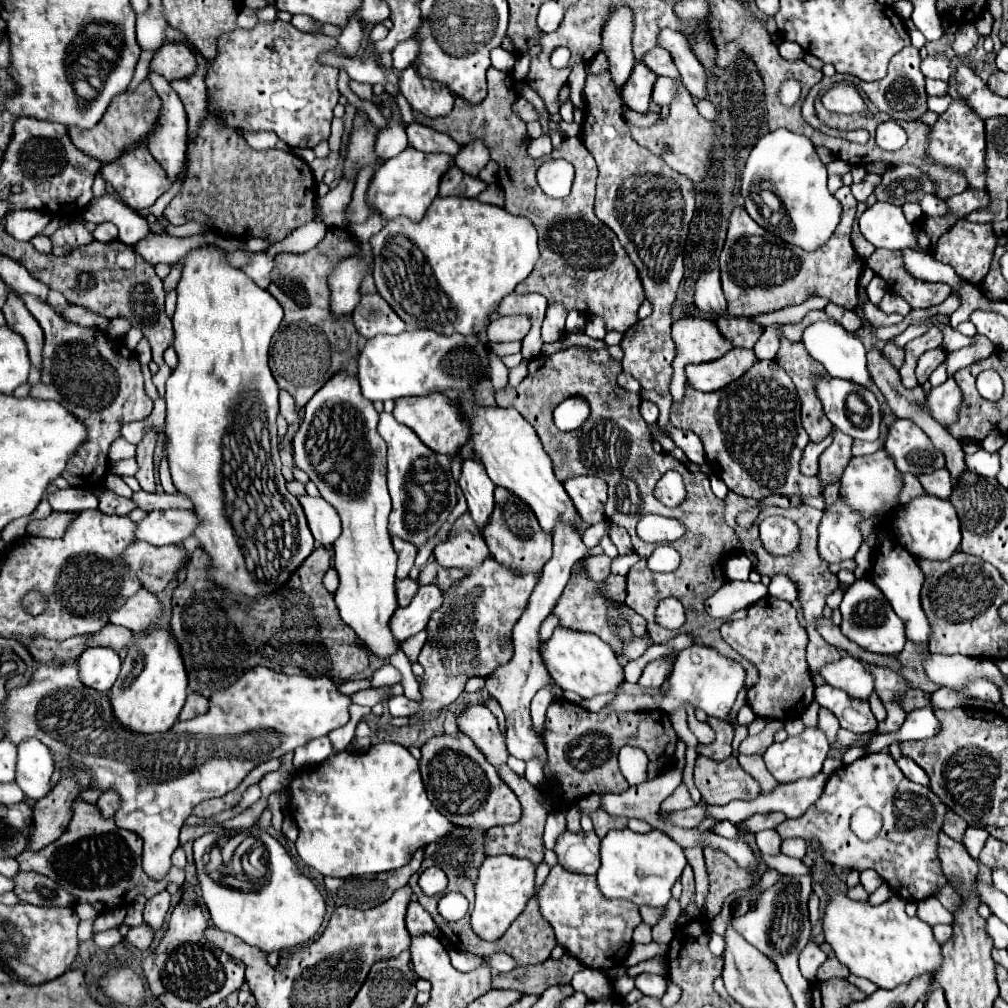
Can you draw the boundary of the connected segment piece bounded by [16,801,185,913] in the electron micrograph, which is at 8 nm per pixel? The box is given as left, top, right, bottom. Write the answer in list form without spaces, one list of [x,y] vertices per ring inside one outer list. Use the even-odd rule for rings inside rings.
[[[84,801],[72,803],[72,819],[60,839],[36,853],[20,853],[16,861],[20,871],[36,871],[50,877],[74,897],[74,903],[90,903],[98,913],[120,907],[120,899],[122,905],[130,905],[138,895],[149,899],[158,891],[164,891],[168,883],[175,882],[181,886],[185,881],[184,869],[176,866],[172,866],[160,881],[148,879],[142,869],[142,839],[132,831],[116,827],[112,819],[102,819],[96,805],[88,805]]]

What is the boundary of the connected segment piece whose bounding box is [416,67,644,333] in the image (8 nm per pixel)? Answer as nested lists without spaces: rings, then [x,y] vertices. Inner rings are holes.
[[[488,69],[488,81],[496,81],[496,97],[484,99],[480,105],[470,105],[464,99],[456,97],[454,109],[446,117],[426,119],[416,113],[422,125],[428,125],[440,133],[450,135],[460,145],[468,145],[470,141],[480,139],[488,151],[492,161],[498,163],[498,181],[506,193],[506,211],[512,215],[526,217],[538,231],[540,259],[534,271],[516,287],[516,293],[540,293],[548,299],[548,303],[560,303],[564,309],[578,311],[584,317],[598,315],[606,323],[606,331],[624,333],[638,319],[638,307],[644,303],[644,289],[638,279],[638,271],[628,259],[624,247],[620,245],[616,233],[612,233],[596,215],[594,215],[594,187],[596,187],[596,161],[584,147],[578,137],[564,137],[562,145],[556,147],[548,157],[566,159],[574,165],[576,177],[568,197],[552,199],[548,197],[536,183],[536,169],[544,163],[544,159],[528,157],[524,145],[528,145],[526,125],[514,115],[512,103],[516,101],[514,79],[510,73]],[[574,281],[582,281],[584,287],[580,291],[574,289]]]

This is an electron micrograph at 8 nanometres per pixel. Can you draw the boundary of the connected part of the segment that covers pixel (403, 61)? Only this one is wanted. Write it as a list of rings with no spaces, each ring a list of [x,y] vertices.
[[[408,39],[408,41],[402,41],[394,47],[392,51],[392,69],[396,71],[404,71],[418,55],[418,43]]]

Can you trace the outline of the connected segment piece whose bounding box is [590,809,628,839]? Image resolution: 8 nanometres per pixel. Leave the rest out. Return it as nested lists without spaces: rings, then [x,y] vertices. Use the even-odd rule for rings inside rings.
[[[596,809],[590,817],[592,817],[592,823],[594,823],[594,831],[596,831],[596,835],[598,835],[600,839],[602,839],[608,831],[612,831],[612,829],[624,829],[626,823],[628,823],[628,819],[624,819],[624,817],[612,817],[612,815],[604,813],[602,809]]]

